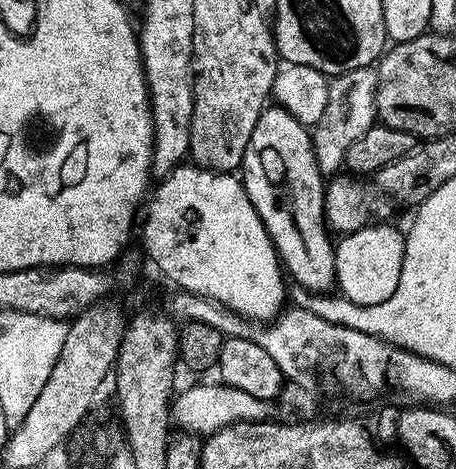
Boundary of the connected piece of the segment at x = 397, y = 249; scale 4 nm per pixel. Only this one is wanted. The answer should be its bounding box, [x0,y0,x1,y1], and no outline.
[335,223,405,306]

